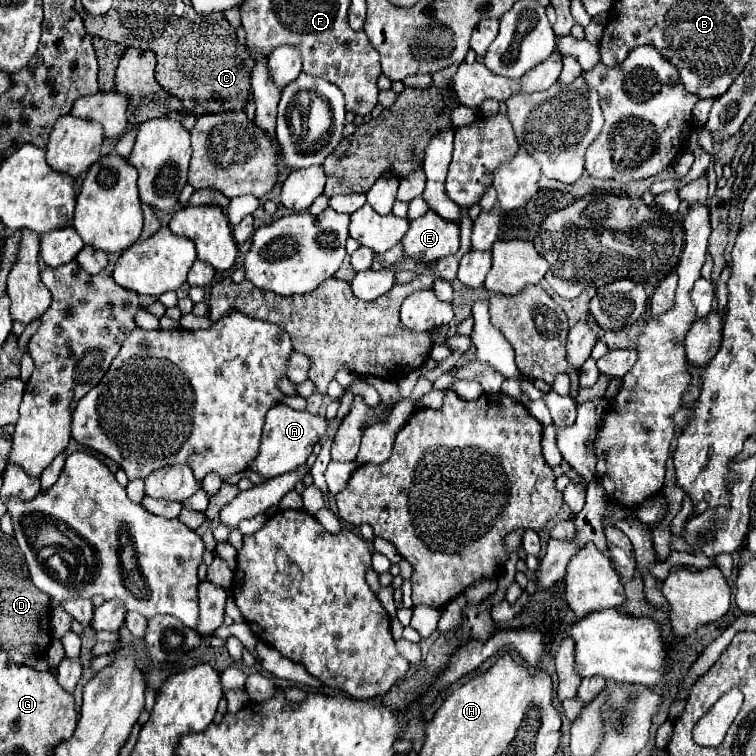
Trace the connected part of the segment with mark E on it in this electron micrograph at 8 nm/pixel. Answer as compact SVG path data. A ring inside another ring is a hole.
M427 211L423 217L411 221L411 227L409 227L407 235L403 237L403 245L405 245L405 253L411 259L421 261L421 263L427 263L427 261L433 261L433 259L441 259L441 257L453 255L459 249L459 223L445 221L435 211Z

